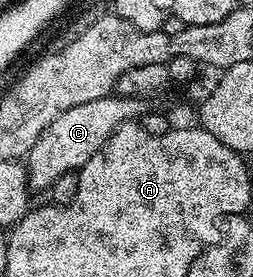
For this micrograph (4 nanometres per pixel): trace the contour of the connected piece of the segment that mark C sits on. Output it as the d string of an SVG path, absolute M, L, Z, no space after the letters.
M109 96L102 100L89 100L87 104L77 104L74 108L66 108L42 136L30 148L26 156L26 165L28 167L28 184L33 191L44 190L51 191L54 180L66 172L75 170L79 172L104 146L104 141L117 130L119 126L124 125L129 120L136 120L144 114L146 105L145 99L140 96L130 98L121 98L119 96Z

